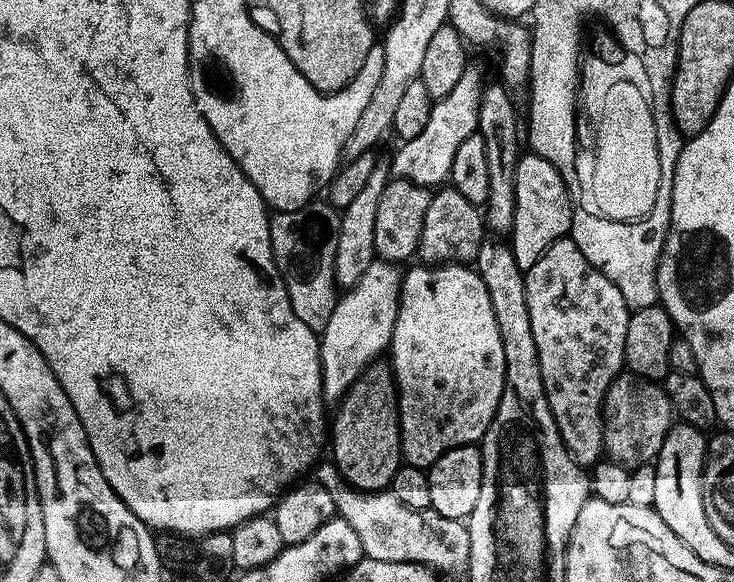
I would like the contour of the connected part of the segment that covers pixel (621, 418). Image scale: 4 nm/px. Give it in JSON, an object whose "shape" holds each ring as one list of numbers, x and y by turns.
{"shape":[[621,374,604,399,604,452,617,464,651,464,662,450,662,442,673,423,672,404,657,381]]}

